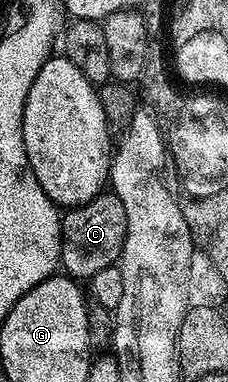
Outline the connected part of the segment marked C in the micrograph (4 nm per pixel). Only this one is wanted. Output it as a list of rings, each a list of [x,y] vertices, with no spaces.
[[[104,190],[81,206],[66,209],[61,216],[59,233],[62,271],[76,281],[90,281],[92,276],[106,267],[118,265],[119,255],[123,253],[127,237],[125,206],[115,192]]]

